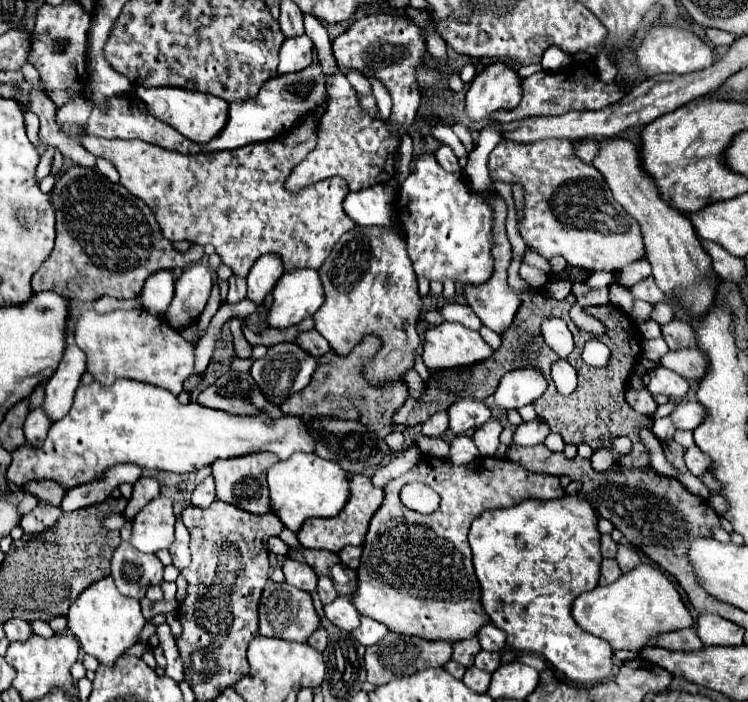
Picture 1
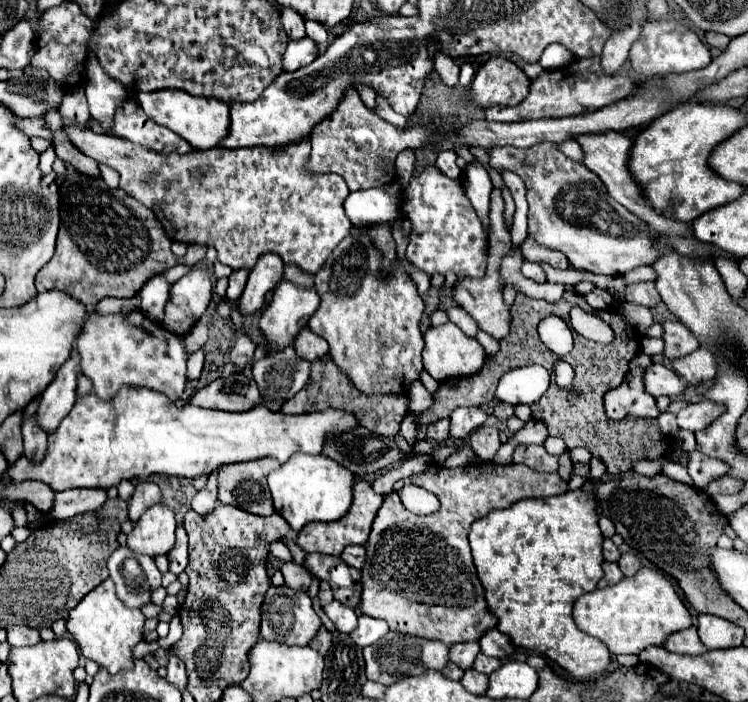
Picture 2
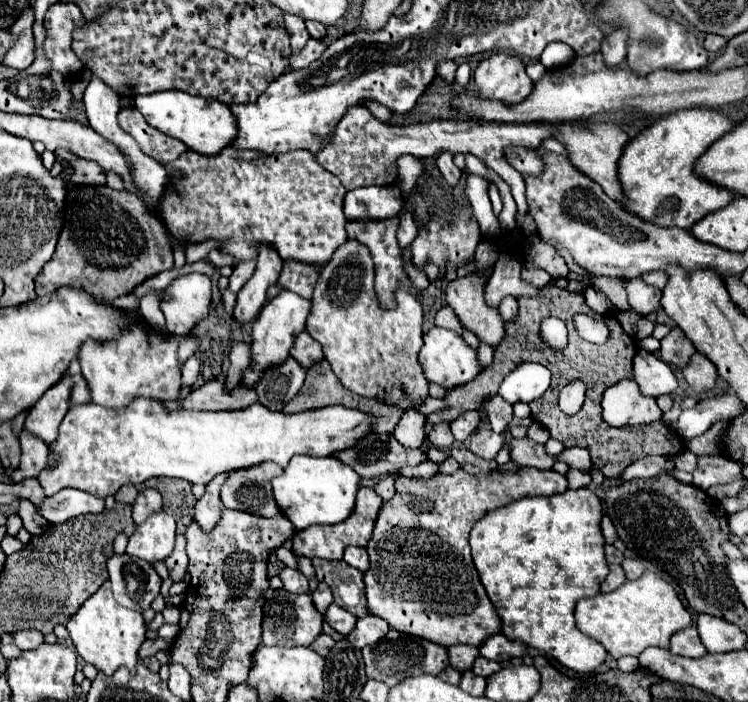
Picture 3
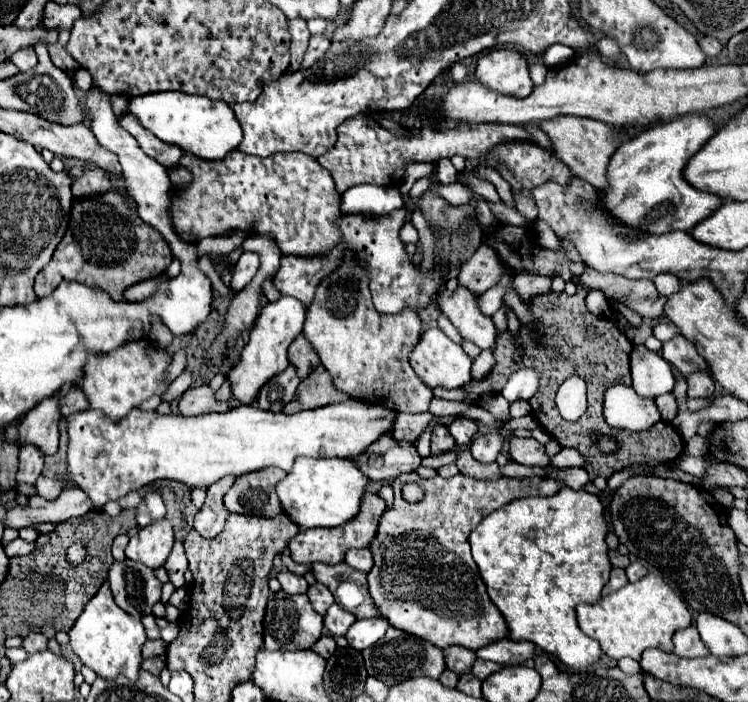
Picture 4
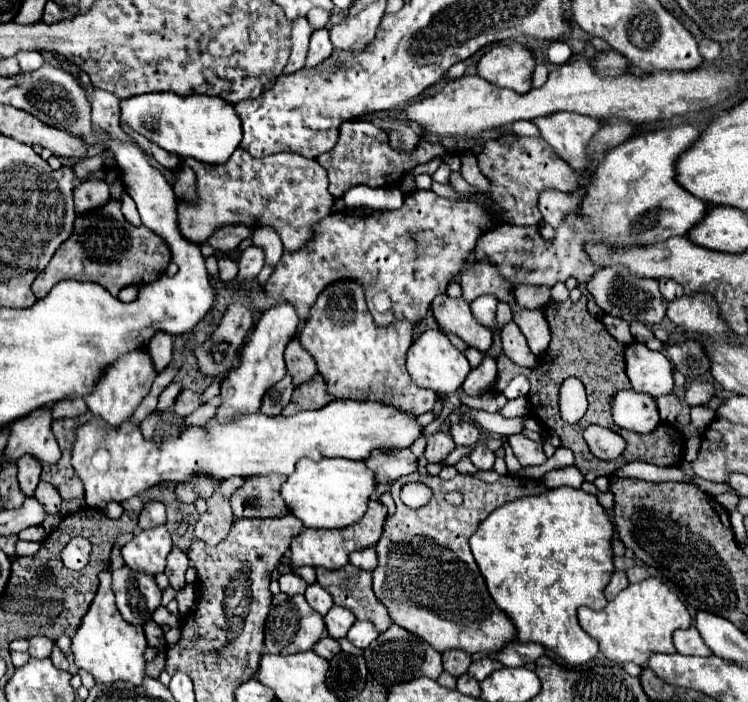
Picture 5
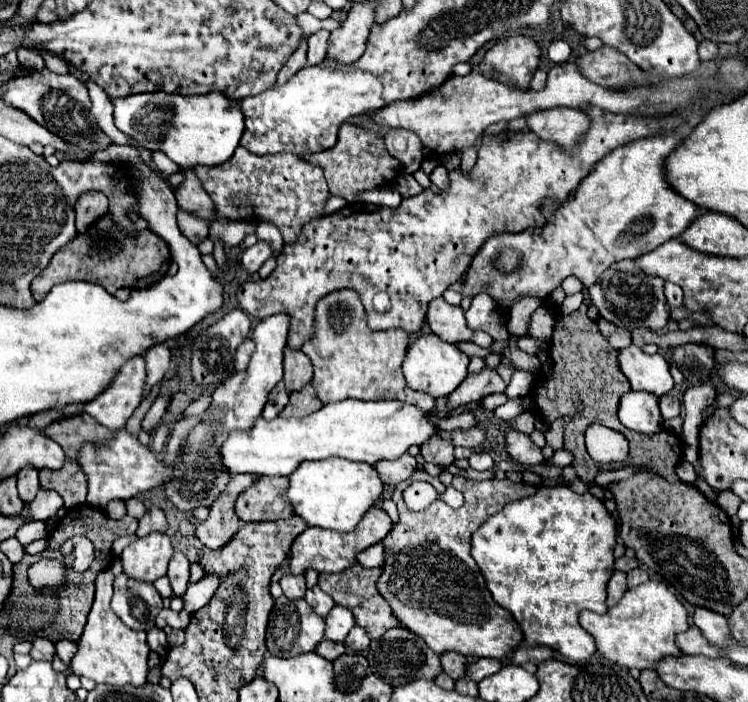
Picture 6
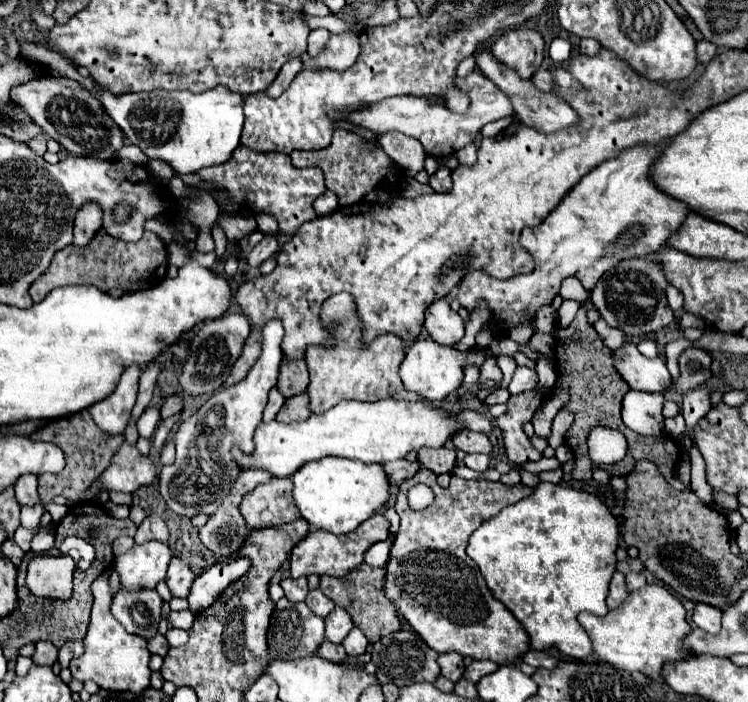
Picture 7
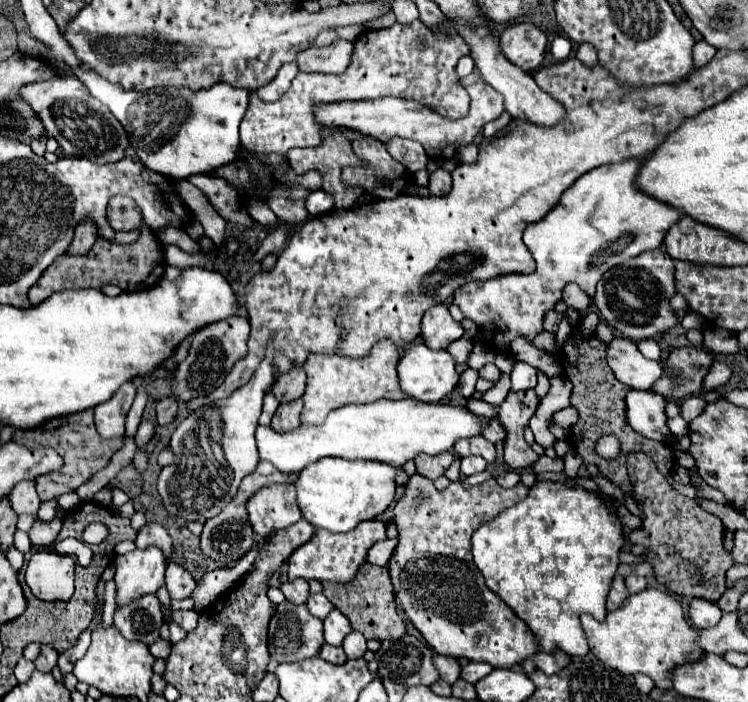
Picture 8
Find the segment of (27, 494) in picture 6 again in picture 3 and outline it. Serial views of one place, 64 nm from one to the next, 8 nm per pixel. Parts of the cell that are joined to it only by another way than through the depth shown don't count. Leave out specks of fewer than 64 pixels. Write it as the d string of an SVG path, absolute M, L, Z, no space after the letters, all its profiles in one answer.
M26 428L20 430L20 444L22 444L22 460L20 460L20 468L12 474L14 482L38 476L40 470L46 466L46 460L50 454L46 442L30 434Z

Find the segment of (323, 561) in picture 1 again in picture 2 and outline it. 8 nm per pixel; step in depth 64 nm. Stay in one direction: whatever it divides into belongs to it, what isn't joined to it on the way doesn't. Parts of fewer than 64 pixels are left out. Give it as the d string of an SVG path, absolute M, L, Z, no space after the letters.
M306 554L306 560L304 560L304 566L320 580L330 580L330 568L340 564L342 560L338 556L328 556L328 554Z

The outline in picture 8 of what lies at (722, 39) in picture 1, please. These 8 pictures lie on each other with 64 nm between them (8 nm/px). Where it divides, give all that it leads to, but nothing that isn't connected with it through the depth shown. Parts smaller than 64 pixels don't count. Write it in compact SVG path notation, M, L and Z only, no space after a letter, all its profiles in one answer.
M704 40L698 42L698 44L694 46L694 64L696 64L696 68L708 64L708 62L714 58L714 54L716 54L716 48L714 48L714 46L710 46L710 44L704 42Z

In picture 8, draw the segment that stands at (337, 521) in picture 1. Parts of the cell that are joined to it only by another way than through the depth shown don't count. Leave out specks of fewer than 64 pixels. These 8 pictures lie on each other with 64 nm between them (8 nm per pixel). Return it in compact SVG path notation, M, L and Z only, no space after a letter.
M382 520L360 522L360 526L356 526L348 534L332 534L328 530L318 528L314 532L314 536L306 544L296 548L292 552L292 556L288 558L288 580L314 578L320 582L324 582L324 580L350 582L354 578L354 574L358 572L358 566L366 562L366 552L370 550L370 546L384 538L386 538L386 524Z

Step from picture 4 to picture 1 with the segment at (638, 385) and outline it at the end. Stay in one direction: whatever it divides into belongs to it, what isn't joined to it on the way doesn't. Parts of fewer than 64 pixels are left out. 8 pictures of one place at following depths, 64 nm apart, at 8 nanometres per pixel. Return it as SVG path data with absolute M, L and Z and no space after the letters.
M656 366L654 372L648 372L648 384L646 388L652 394L666 394L670 398L682 398L690 390L690 382L684 376L678 376L672 370L666 370L664 366Z

